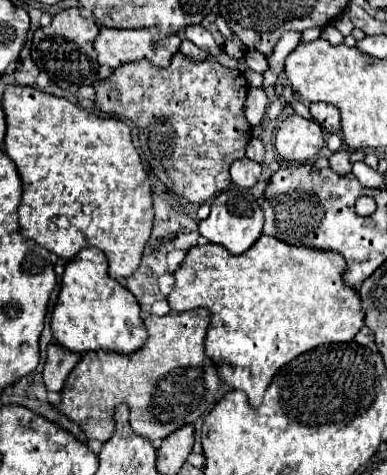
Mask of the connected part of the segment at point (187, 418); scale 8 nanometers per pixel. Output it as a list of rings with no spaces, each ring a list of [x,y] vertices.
[[[195,309],[163,317],[149,315],[145,325],[149,337],[133,355],[85,353],[69,373],[61,391],[61,403],[55,409],[77,423],[87,439],[105,443],[111,437],[113,409],[119,403],[129,405],[131,429],[151,443],[165,439],[179,427],[195,423],[205,411],[213,409],[219,377],[203,349],[209,311]]]

